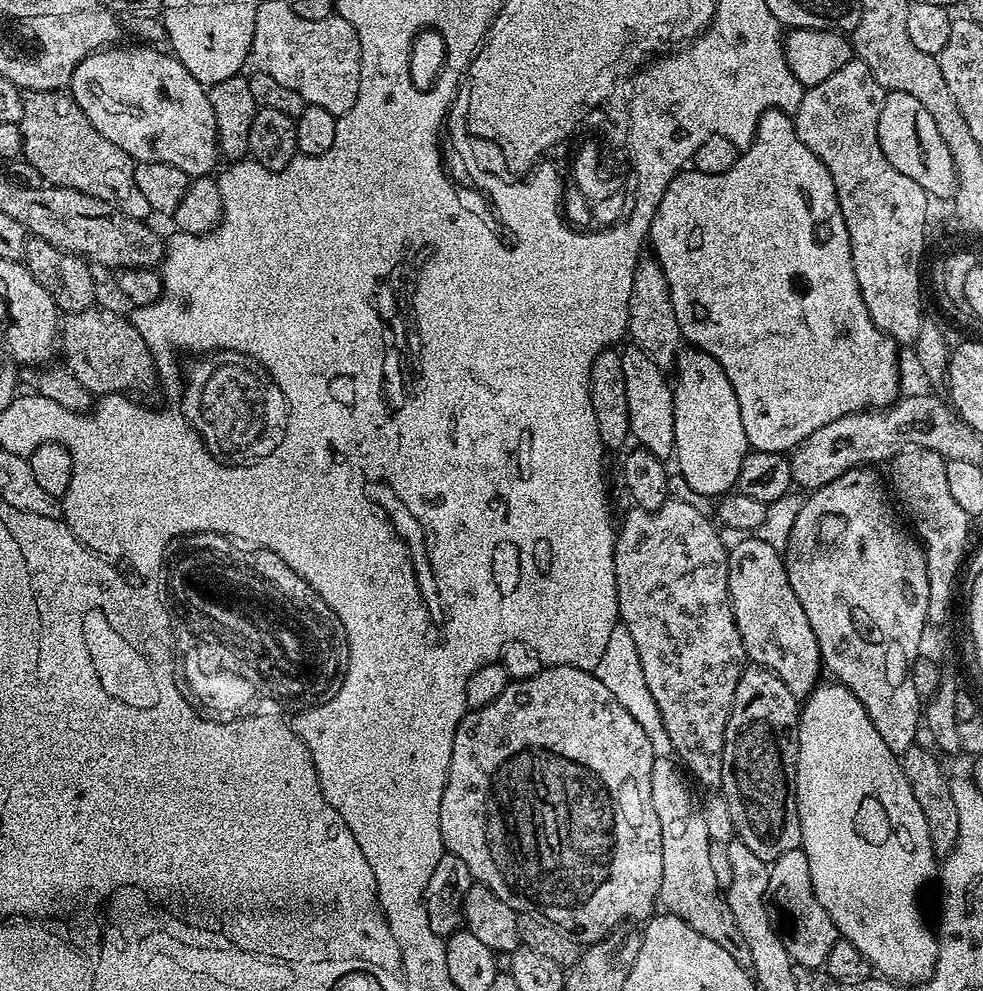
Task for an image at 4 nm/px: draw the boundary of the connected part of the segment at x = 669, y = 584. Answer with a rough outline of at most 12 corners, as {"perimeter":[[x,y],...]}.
{"perimeter":[[629,507],[619,623],[673,753],[716,786],[746,667],[721,529]]}

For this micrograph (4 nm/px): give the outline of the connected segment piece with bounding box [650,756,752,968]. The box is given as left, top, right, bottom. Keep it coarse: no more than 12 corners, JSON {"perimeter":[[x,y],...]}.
{"perimeter":[[669,756],[651,797],[659,903],[744,967],[750,952],[711,867],[703,803]]}

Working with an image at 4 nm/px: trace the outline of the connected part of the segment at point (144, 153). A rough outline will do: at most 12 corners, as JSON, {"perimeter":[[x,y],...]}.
{"perimeter":[[109,46],[70,95],[137,162],[215,173],[208,88],[167,51]]}

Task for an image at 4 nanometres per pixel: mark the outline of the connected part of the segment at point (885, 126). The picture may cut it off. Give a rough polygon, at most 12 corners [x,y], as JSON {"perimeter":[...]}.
{"perimeter":[[888,92],[878,146],[929,197],[955,197],[954,158],[926,106]]}

